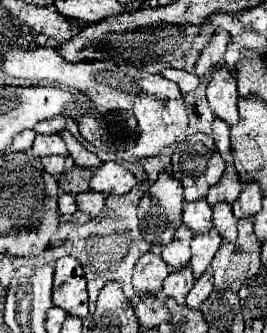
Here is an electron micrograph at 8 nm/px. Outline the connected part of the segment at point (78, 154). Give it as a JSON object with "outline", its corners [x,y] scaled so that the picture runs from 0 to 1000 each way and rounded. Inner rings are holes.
{"outline":[[[232,390],[225,396],[225,408],[232,408],[232,420],[247,426],[247,444],[255,444],[255,462],[270,468],[270,480],[285,486],[285,498],[300,498],[300,505],[337,505],[337,511],[360,511],[375,492],[382,492],[382,480],[360,468],[360,462],[345,462],[345,456],[330,456],[255,390]]]}

